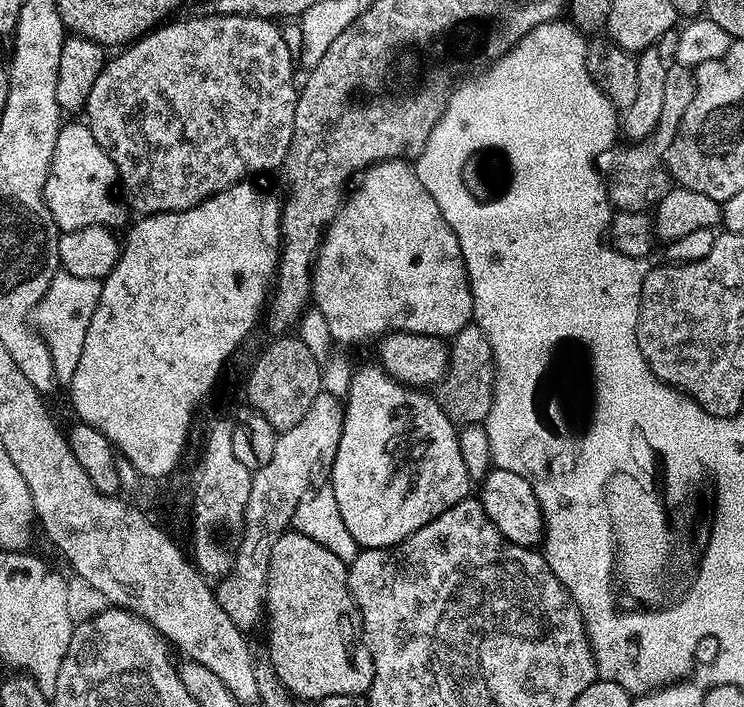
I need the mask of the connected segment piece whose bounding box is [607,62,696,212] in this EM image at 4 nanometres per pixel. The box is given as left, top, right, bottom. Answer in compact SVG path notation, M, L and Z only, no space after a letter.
M675 62L668 64L666 74L666 98L662 105L662 118L658 118L658 126L646 139L633 143L620 156L616 169L612 172L612 180L607 181L608 195L615 207L621 212L648 212L666 198L666 194L674 186L672 175L668 173L666 153L670 142L674 142L676 131L680 128L682 114L686 114L686 106L694 102L696 78L693 69L685 64Z

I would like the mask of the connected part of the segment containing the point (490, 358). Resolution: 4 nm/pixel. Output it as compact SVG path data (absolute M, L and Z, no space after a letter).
M467 324L450 340L448 375L438 388L442 410L453 424L483 424L490 414L490 406L496 389L496 359L490 346L490 338L476 325Z

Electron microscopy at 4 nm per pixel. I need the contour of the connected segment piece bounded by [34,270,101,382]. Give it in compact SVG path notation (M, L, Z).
M61 270L50 282L47 294L36 308L34 324L52 351L57 381L71 382L74 370L78 370L78 358L82 358L86 330L90 330L90 318L94 318L94 310L98 306L100 285L99 280L74 278L74 274Z

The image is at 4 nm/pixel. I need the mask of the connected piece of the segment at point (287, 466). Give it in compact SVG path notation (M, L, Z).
M321 390L318 394L318 398L314 398L313 404L310 405L310 410L306 410L306 418L302 418L302 422L298 422L298 426L290 426L290 430L279 433L276 438L276 445L274 446L274 458L270 458L270 462L266 462L266 466L262 466L256 472L252 473L252 485L250 486L250 502L246 504L246 518L244 519L244 536L240 539L240 549L236 552L236 562L232 567L232 571L227 576L223 577L215 585L214 591L216 593L216 600L222 606L222 610L226 610L226 615L230 617L230 622L234 622L234 626L238 626L241 630L249 630L255 626L256 622L261 621L262 615L266 610L266 597L268 595L268 567L270 566L270 550L274 546L274 542L278 542L278 538L282 538L284 532L289 531L290 525L296 519L296 507L300 505L300 501L305 496L309 495L310 489L313 487L312 475L316 472L316 467L319 464L324 466L331 465L333 458L336 456L338 450L338 442L340 441L340 435L344 429L344 404L336 396L331 396L328 390Z

